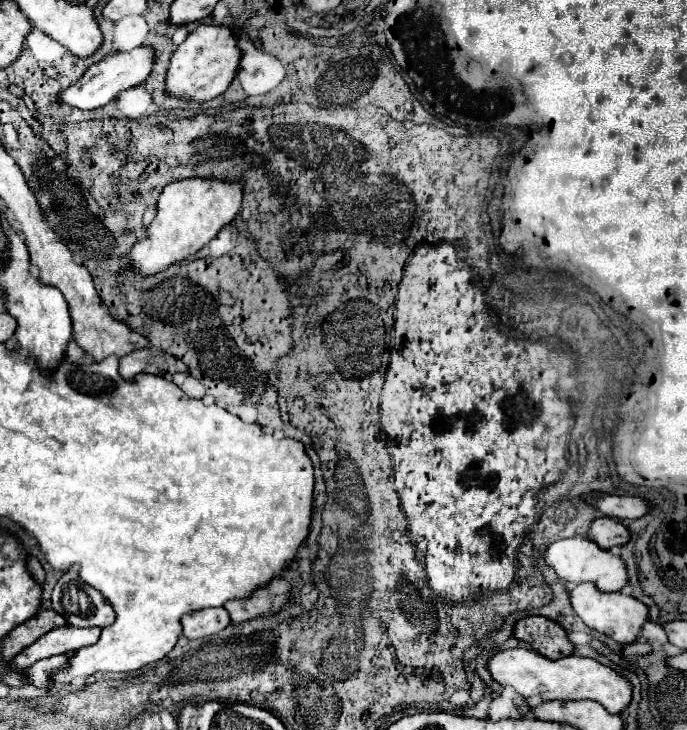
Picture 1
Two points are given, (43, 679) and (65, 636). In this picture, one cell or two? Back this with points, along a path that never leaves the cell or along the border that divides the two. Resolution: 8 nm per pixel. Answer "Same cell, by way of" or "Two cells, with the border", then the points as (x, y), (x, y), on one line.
Two cells, with the border (25, 670), (36, 663), (36, 661), (40, 661), (40, 659), (66, 654)

